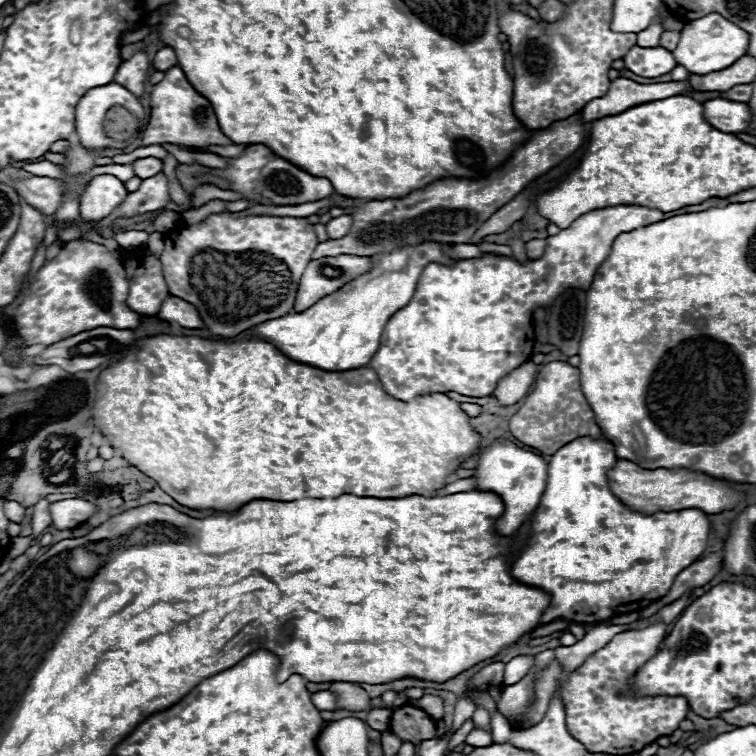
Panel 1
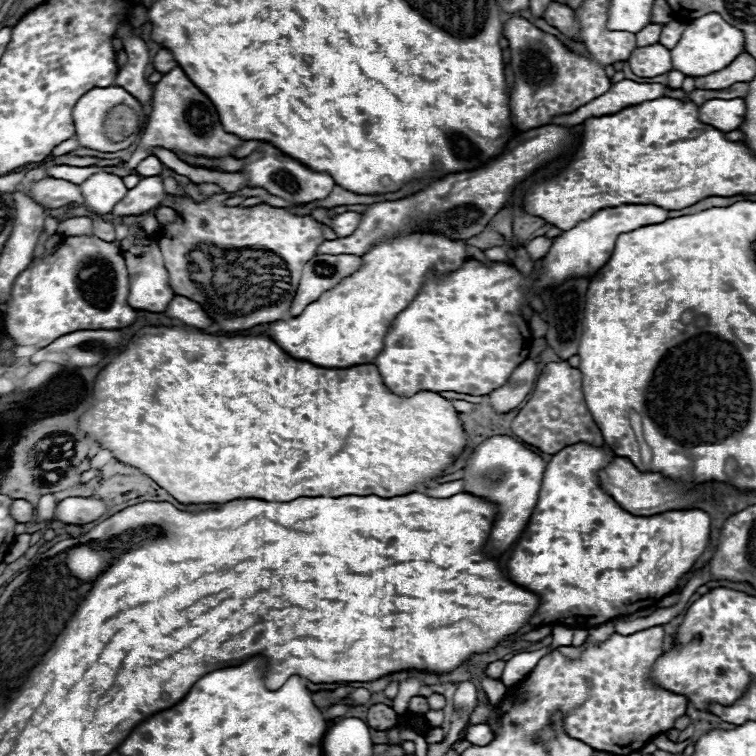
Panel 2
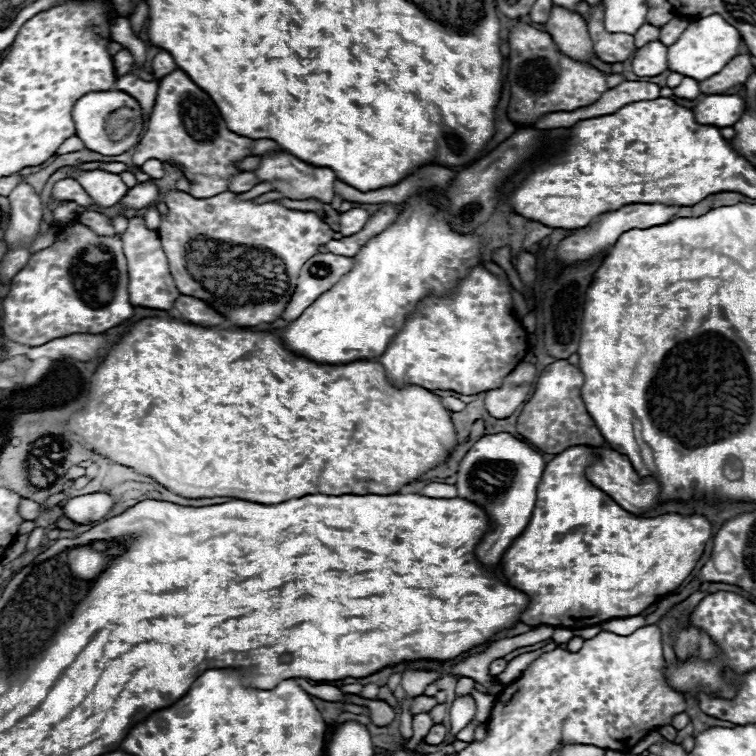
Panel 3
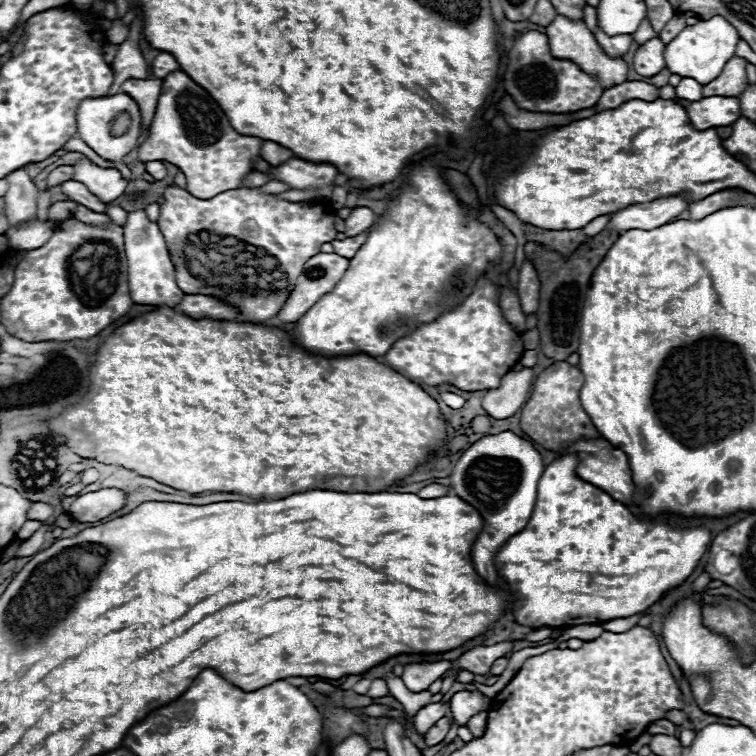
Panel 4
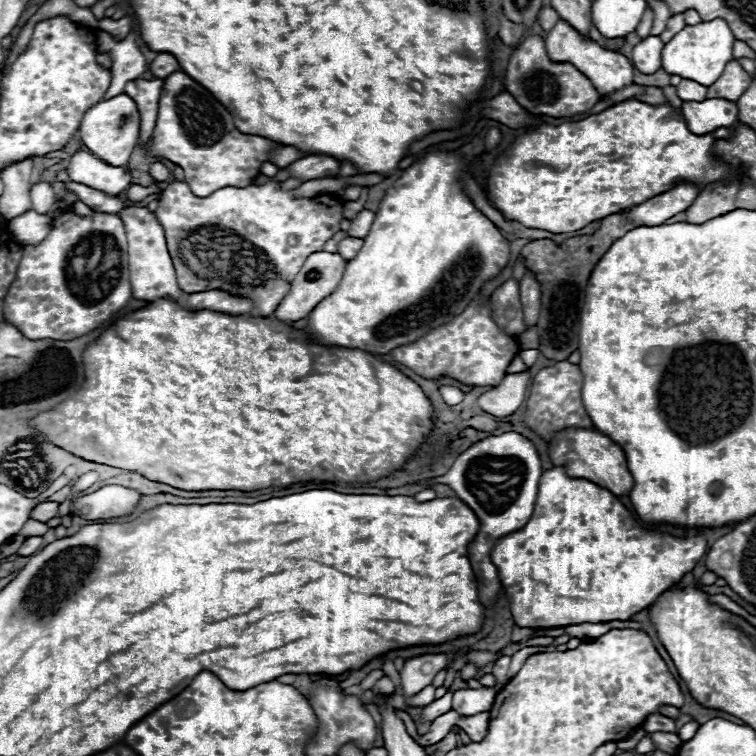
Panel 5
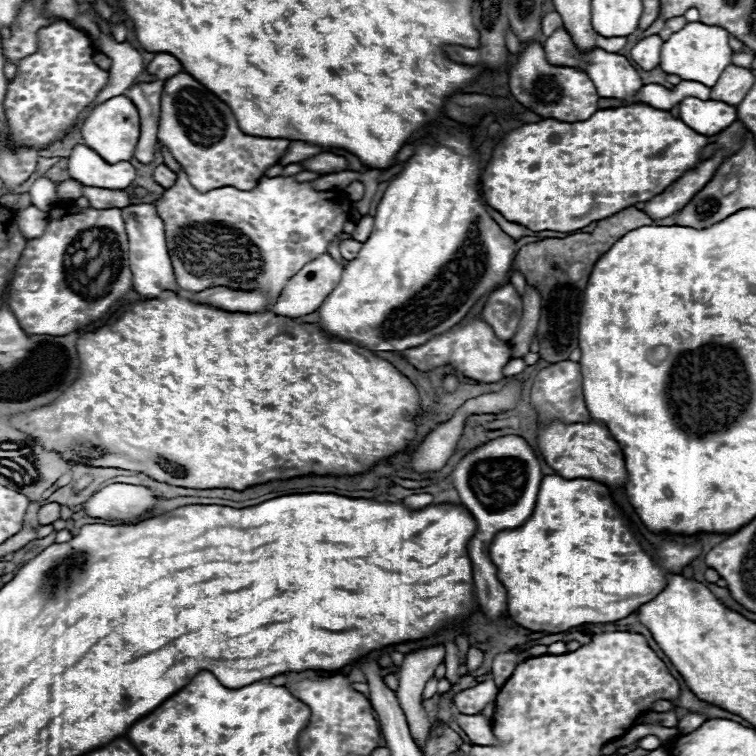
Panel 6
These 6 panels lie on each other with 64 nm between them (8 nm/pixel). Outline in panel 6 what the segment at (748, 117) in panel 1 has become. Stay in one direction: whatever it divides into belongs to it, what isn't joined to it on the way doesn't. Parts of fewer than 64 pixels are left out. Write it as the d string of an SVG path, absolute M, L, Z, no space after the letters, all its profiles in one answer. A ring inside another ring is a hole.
M684 98L680 102L680 118L694 132L712 136L722 132L736 120L736 106L730 106L720 100Z

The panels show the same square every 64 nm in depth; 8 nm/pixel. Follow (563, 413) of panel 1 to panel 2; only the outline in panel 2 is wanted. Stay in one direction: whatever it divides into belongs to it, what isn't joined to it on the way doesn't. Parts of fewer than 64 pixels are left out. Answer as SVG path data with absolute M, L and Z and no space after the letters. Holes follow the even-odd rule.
M566 360L548 362L542 368L532 398L524 404L524 408L512 422L512 432L522 442L532 444L546 454L556 454L558 450L576 442L588 442L594 446L604 444L600 428L596 426L582 396L582 374L578 368L572 368Z

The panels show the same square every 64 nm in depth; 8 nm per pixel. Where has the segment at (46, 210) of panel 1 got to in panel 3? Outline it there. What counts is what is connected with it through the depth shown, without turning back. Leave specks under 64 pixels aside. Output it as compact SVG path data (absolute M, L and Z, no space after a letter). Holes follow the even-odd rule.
M70 178L58 180L50 190L50 198L58 200L58 202L76 202L78 206L92 206L92 202L90 202L88 194L82 190L82 186Z

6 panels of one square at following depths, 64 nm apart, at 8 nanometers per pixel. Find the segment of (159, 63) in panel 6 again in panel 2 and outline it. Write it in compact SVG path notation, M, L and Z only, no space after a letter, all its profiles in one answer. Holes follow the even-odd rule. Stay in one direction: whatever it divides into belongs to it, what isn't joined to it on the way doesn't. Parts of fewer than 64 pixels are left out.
M162 48L162 50L154 56L154 68L156 68L158 72L166 74L166 72L170 72L174 66L178 66L178 64L176 64L176 60L174 60L174 56L172 56L170 50Z

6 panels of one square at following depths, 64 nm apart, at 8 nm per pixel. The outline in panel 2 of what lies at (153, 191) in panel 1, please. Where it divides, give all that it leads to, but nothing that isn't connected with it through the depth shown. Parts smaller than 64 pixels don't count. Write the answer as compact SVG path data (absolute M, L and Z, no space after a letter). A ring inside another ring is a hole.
M160 176L142 178L140 184L128 190L128 194L114 206L112 214L114 216L140 216L140 214L152 212L162 204L164 196L166 196L164 184Z

